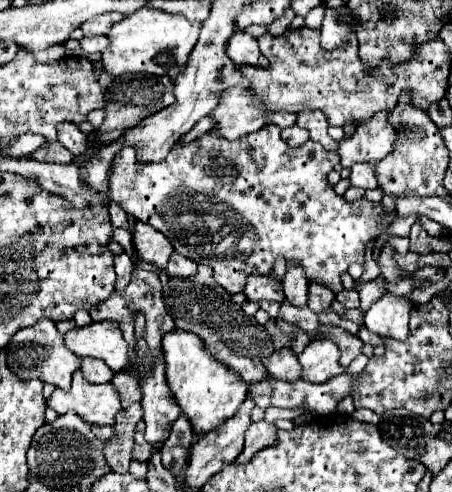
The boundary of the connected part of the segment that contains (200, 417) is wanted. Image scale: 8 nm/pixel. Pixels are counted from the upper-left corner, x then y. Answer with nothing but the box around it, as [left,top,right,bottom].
[163,332,247,434]

